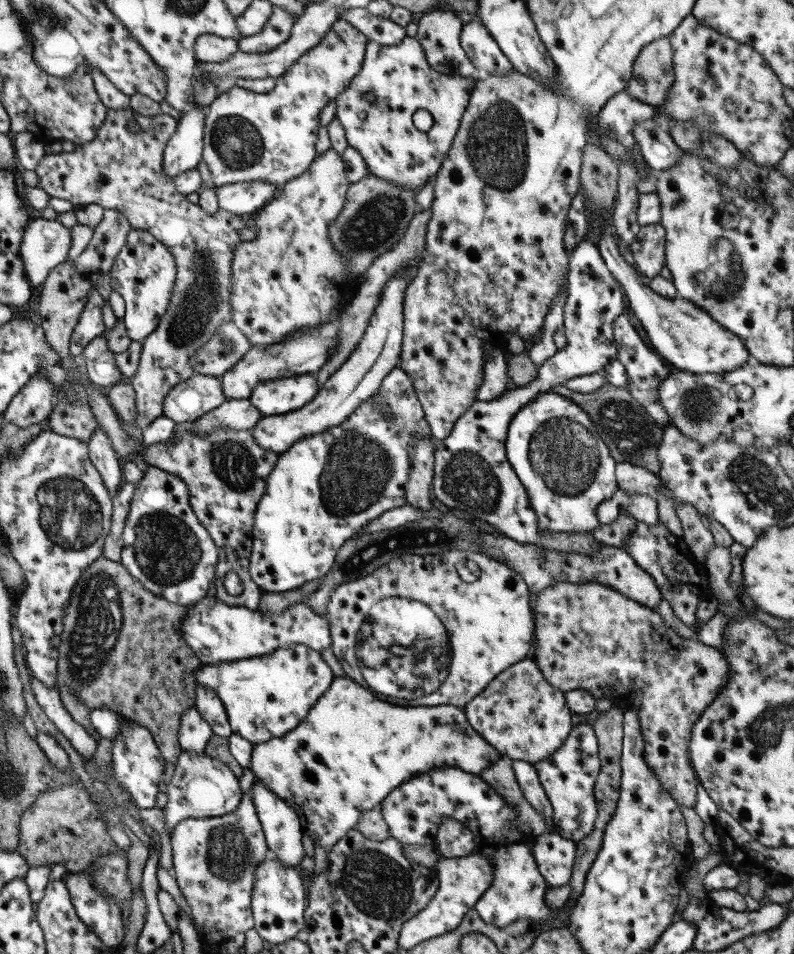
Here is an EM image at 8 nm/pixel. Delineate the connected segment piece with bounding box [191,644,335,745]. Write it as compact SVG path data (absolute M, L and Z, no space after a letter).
M303 644L279 647L267 655L223 663L205 663L191 671L196 684L211 688L223 703L233 734L252 745L284 735L295 728L307 711L325 694L335 676L319 651Z

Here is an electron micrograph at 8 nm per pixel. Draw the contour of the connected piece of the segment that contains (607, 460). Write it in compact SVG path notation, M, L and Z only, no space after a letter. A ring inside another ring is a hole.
M553 391L537 394L508 423L504 447L537 515L539 531L591 533L601 527L595 508L615 495L616 462L581 407Z

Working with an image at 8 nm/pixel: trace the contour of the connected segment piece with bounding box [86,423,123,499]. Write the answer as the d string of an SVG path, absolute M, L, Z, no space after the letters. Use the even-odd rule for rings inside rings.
M98 423L93 433L89 435L89 441L87 441L86 445L89 460L97 469L109 497L113 499L123 484L120 468L121 461L113 453L111 443L107 439L107 435L104 435L102 432L101 426Z

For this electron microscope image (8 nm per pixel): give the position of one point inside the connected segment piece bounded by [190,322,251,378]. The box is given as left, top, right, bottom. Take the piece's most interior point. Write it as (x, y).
(227, 346)

